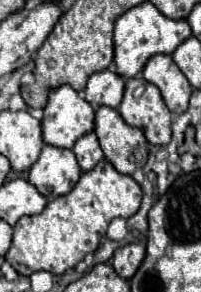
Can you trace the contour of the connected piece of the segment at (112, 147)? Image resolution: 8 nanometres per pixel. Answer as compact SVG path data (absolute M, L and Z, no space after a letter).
M113 107L97 109L95 133L99 137L107 161L111 161L119 173L133 175L137 167L147 163L149 143L143 131L127 125L117 109Z

